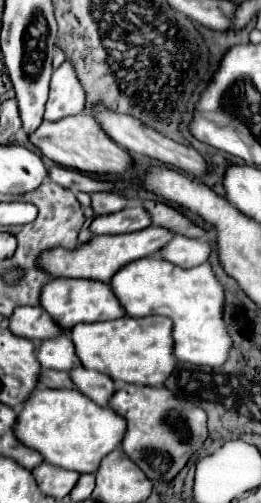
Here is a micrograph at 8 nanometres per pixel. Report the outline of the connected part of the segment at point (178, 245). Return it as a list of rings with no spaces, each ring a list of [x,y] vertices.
[[[178,234],[160,252],[162,260],[168,260],[168,262],[182,266],[182,268],[192,268],[192,266],[204,264],[208,260],[208,256],[210,256],[210,244],[208,242],[178,236]]]

